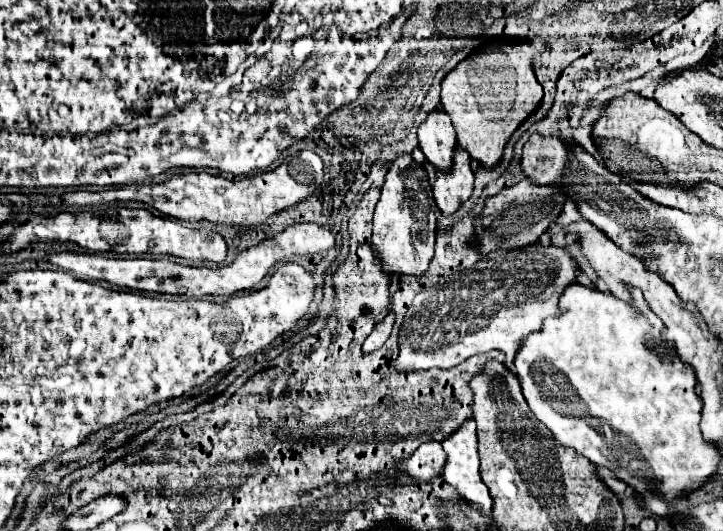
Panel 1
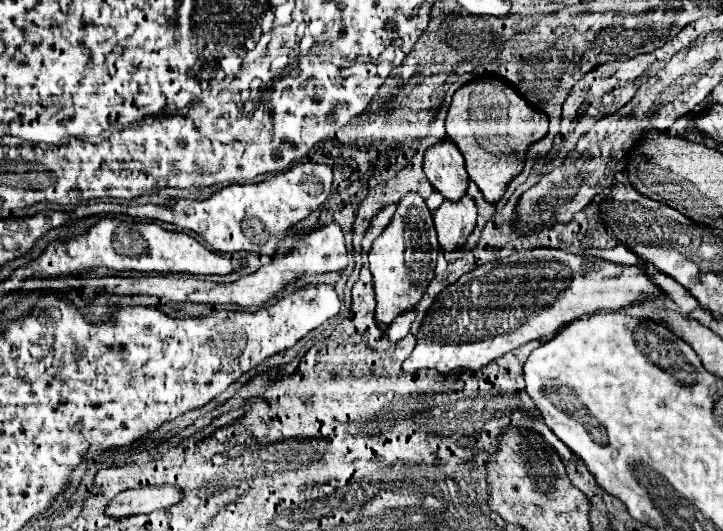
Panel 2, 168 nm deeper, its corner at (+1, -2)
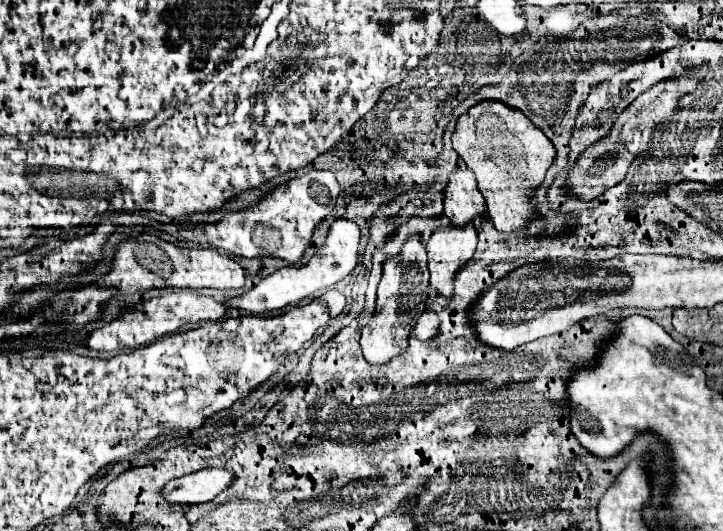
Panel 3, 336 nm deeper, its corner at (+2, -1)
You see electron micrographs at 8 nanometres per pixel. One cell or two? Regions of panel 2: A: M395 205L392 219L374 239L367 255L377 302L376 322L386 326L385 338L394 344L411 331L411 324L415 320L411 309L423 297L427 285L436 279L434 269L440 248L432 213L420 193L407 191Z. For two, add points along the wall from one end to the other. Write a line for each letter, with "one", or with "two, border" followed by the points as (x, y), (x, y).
A: two, border (410, 310), (404, 310), (386, 326)

